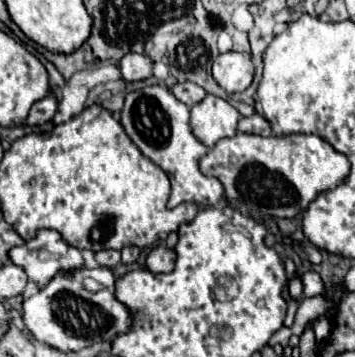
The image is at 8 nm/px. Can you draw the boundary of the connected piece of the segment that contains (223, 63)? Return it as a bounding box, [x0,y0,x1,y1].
[213,52,253,92]

